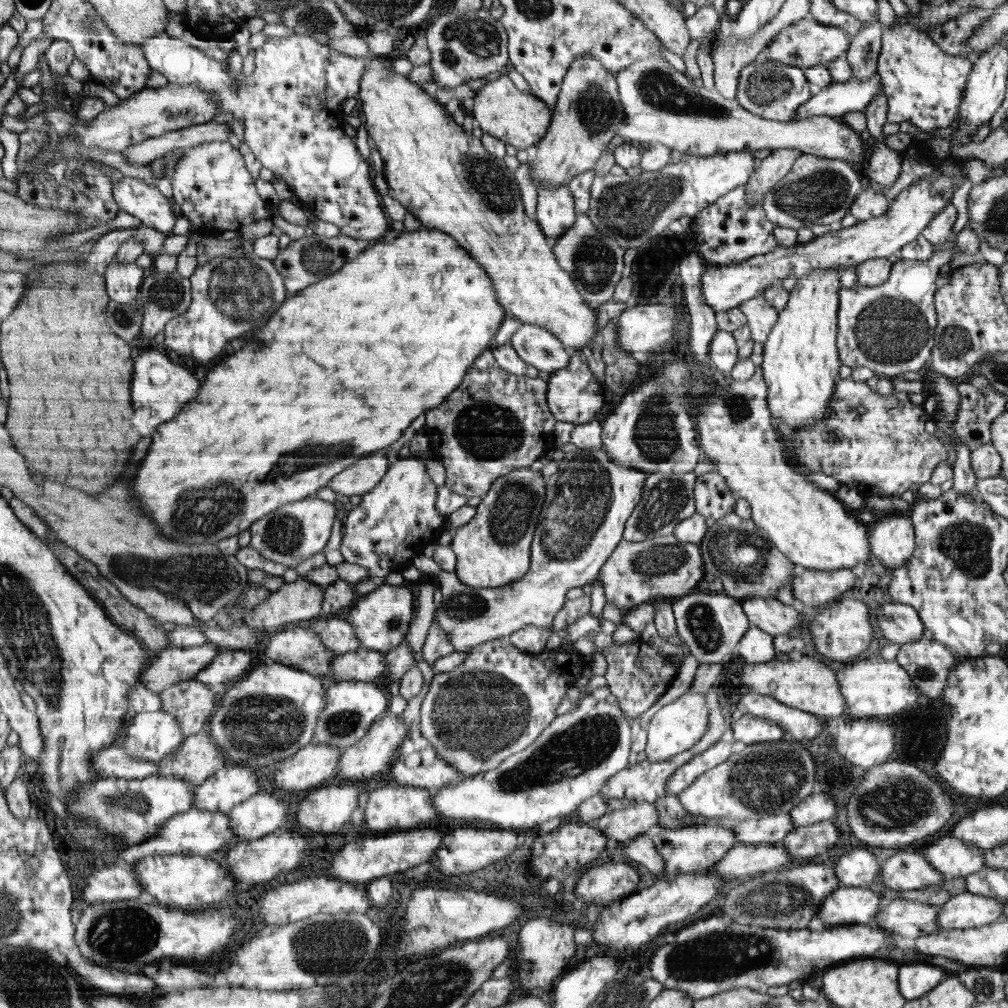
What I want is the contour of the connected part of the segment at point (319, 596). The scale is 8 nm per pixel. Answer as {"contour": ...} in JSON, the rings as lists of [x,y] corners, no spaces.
{"contour":[[[298,576],[294,582],[286,583],[270,592],[268,597],[264,597],[252,611],[244,615],[243,625],[254,631],[273,631],[279,626],[294,624],[297,622],[317,620],[321,614],[322,603],[325,602],[325,588],[312,584],[306,580],[306,576]]]}

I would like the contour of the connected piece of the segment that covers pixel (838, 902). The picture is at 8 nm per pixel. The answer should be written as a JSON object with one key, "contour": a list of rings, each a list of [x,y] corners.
{"contour":[[[836,887],[822,901],[816,917],[826,927],[839,925],[868,925],[874,922],[880,896],[869,887]]]}

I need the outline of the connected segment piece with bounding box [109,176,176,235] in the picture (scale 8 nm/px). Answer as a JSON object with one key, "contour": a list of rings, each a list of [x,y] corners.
{"contour":[[[123,176],[114,187],[109,187],[115,209],[140,219],[146,225],[164,234],[172,234],[176,216],[169,199],[160,190],[144,180]]]}

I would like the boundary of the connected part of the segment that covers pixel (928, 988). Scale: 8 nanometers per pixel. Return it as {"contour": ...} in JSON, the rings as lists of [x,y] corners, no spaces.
{"contour":[[[900,964],[898,985],[899,992],[908,1002],[931,992],[942,983],[942,976],[947,972],[930,964]]]}

